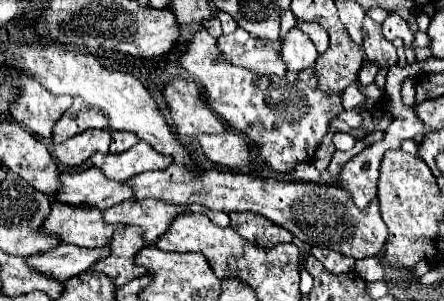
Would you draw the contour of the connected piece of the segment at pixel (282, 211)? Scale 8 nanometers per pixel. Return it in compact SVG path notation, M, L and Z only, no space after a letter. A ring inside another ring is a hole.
M170 164L166 170L158 172L138 174L134 178L128 178L126 184L134 190L134 200L164 198L164 202L174 204L196 202L212 210L260 214L264 218L270 218L278 226L286 228L298 240L310 246L330 248L352 258L366 258L380 254L388 238L386 224L380 218L378 202L374 200L366 210L358 210L354 202L350 202L348 194L334 184L326 186L318 182L278 182L216 170L206 170L198 176L192 176L180 164Z

